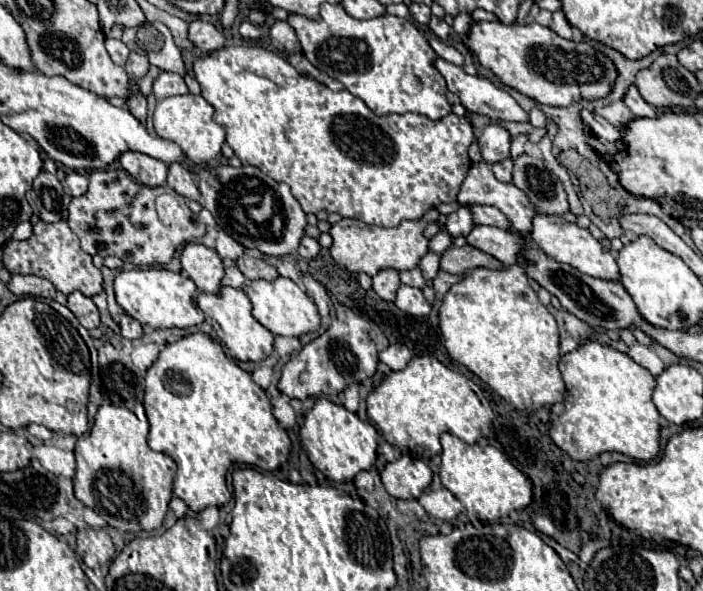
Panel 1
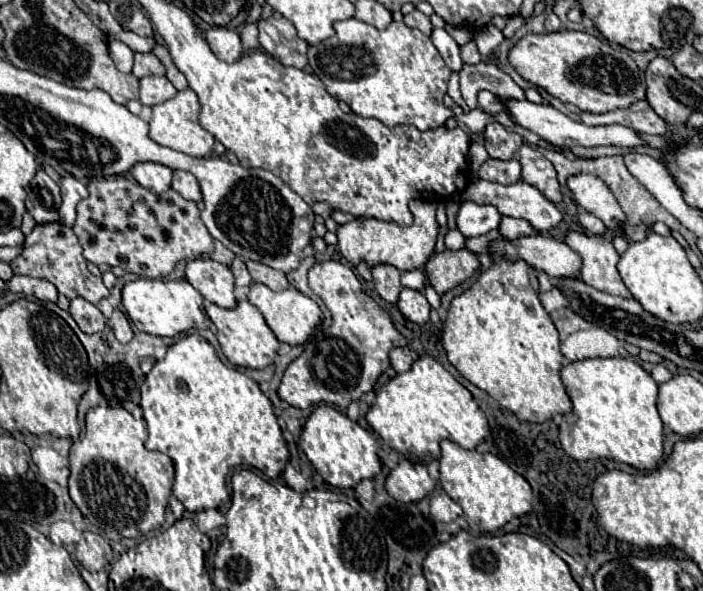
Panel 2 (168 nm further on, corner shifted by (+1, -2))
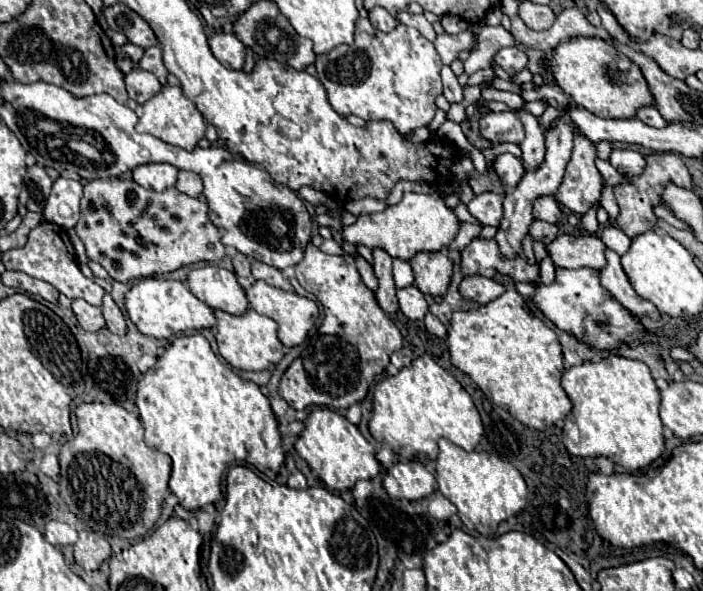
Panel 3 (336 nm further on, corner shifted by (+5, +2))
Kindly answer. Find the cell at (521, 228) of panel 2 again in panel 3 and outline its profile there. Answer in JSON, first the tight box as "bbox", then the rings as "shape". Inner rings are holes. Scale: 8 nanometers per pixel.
{"bbox":[529,221,557,243],"shape":[[[533,221],[529,225],[529,235],[533,237],[533,241],[541,241],[541,243],[549,243],[557,237],[557,225],[551,225],[551,223],[545,223],[545,221]]]}

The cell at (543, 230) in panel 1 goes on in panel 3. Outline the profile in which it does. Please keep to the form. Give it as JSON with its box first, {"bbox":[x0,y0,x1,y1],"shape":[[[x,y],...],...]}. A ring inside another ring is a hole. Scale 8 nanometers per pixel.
{"bbox":[599,249,661,321],"shape":[[[605,249],[605,259],[607,259],[607,265],[599,271],[601,285],[631,313],[641,315],[641,311],[649,311],[649,315],[657,315],[657,321],[659,321],[661,315],[657,311],[657,307],[653,307],[653,303],[641,299],[633,291],[627,275],[625,275],[621,263],[619,263],[619,255],[615,251],[611,251],[611,249]]]}

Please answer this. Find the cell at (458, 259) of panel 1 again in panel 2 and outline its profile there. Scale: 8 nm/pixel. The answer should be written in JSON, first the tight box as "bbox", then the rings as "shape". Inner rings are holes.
{"bbox":[425,249,479,295],"shape":[[[469,249],[433,253],[425,263],[425,273],[437,295],[445,295],[455,285],[461,285],[479,269],[477,257]]]}

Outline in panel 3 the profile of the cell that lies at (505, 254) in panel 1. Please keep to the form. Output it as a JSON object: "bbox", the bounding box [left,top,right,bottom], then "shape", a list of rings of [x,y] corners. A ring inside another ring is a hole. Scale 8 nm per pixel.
{"bbox":[545,233,605,269],"shape":[[[561,233],[557,239],[545,245],[551,261],[555,267],[561,269],[579,269],[591,267],[601,269],[605,267],[605,245],[595,235],[567,235]]]}

